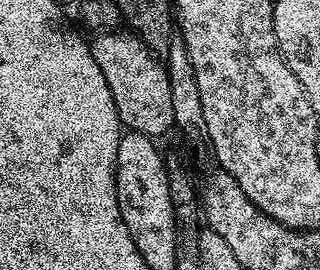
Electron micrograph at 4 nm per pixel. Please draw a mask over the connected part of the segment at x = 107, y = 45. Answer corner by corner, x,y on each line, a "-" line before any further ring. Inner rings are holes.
100,31
93,36
96,38
91,38
94,63
98,63
98,67
102,67
102,75
106,75
106,84
110,86
110,95
114,95
114,107
118,107
121,126
133,133
145,133
150,138
160,139
174,125
174,107
165,62
131,32
116,32
120,31

